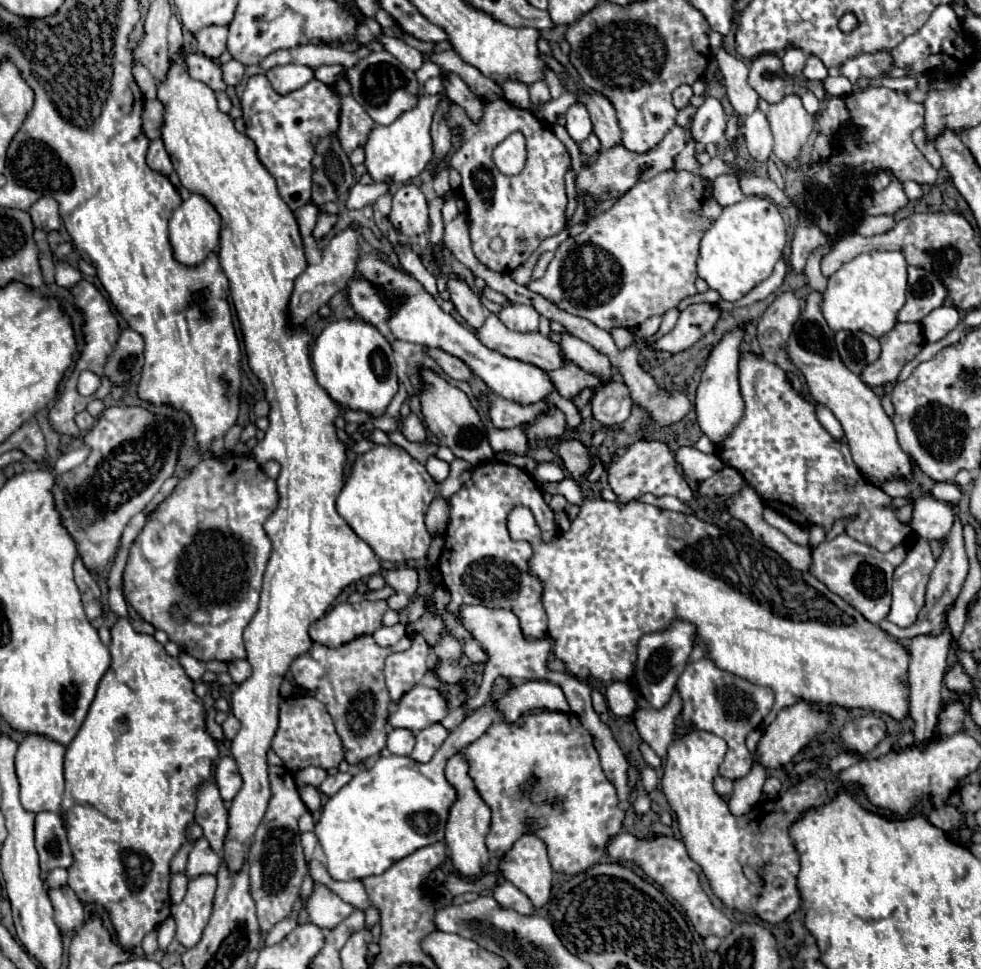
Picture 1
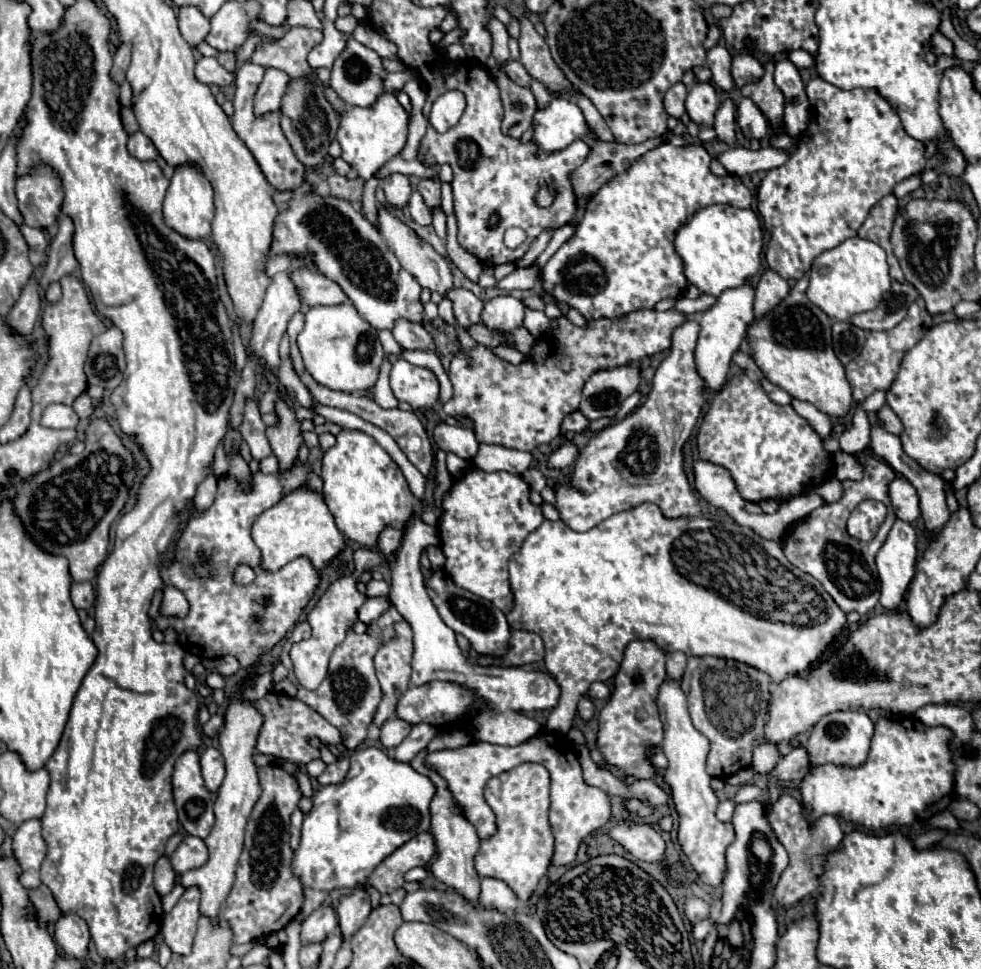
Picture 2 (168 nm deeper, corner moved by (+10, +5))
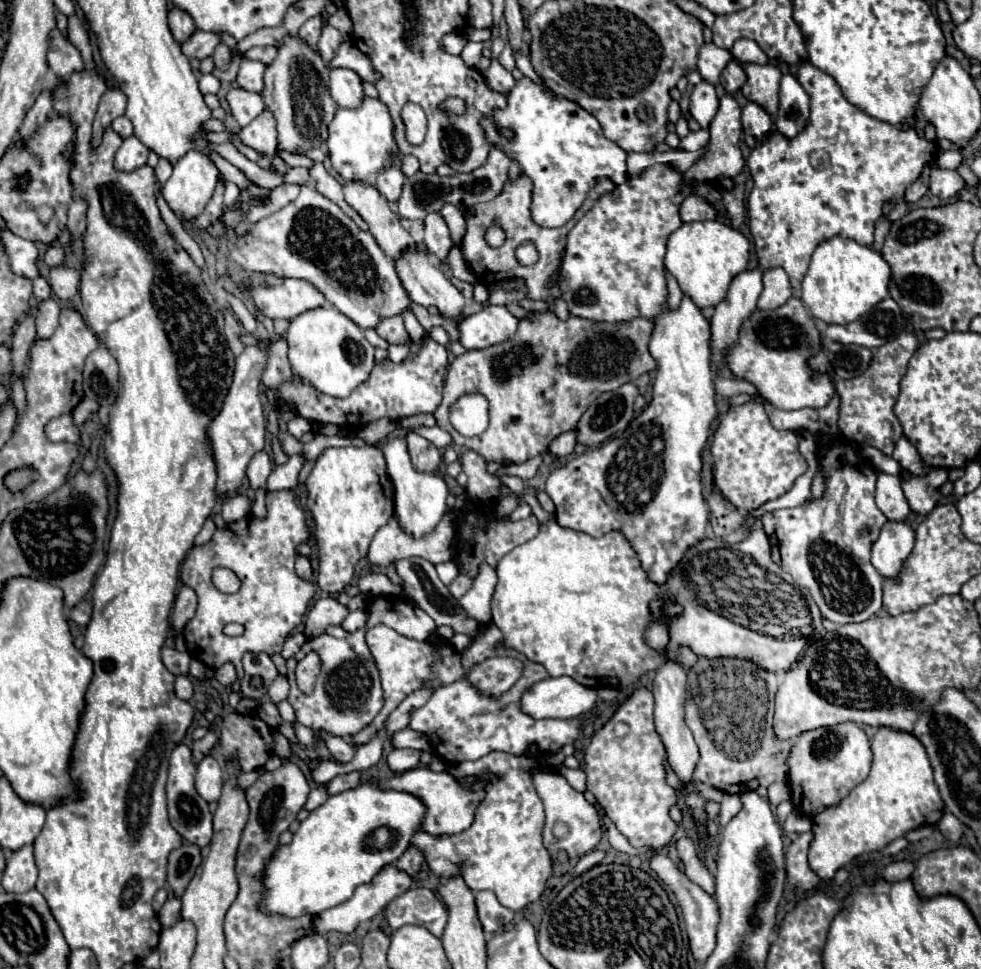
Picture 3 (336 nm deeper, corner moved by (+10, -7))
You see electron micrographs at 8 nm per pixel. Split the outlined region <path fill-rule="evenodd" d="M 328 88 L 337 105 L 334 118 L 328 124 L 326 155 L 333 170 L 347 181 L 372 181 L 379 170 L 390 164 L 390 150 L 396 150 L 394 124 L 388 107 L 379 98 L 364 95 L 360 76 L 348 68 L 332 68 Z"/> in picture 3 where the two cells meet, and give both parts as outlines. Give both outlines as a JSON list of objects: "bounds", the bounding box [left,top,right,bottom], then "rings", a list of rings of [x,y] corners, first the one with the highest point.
[{"bounds":[328,68,364,108],"rings":[[[332,68],[328,88],[332,100],[340,108],[358,108],[364,99],[360,76],[348,68]]]},{"bounds":[326,95,396,181],"rings":[[[364,95],[358,108],[337,107],[334,118],[328,124],[326,155],[333,170],[347,181],[372,181],[379,170],[390,164],[390,150],[396,150],[394,124],[388,107],[379,98]]]}]

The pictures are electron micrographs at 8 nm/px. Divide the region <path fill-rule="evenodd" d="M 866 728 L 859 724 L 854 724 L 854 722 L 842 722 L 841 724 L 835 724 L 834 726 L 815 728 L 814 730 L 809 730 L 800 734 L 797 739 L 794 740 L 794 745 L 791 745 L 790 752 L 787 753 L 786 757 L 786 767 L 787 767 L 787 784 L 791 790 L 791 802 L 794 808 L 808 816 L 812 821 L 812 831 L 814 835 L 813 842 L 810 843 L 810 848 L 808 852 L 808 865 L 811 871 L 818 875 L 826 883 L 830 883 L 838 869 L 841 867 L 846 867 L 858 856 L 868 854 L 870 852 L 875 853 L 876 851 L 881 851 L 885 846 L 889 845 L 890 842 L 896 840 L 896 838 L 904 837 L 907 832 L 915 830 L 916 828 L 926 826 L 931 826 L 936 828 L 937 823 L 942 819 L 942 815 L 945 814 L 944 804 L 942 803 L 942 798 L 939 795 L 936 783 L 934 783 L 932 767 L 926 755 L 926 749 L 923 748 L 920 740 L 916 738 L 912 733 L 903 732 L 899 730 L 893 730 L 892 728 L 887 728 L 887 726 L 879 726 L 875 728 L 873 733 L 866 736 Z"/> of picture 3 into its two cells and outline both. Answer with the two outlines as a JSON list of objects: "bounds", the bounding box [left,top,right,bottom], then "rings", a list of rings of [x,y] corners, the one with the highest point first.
[{"bounds":[787,722,873,816],"rings":[[[842,722],[834,726],[815,728],[800,734],[787,753],[787,784],[791,790],[794,808],[808,816],[816,816],[826,808],[837,806],[854,787],[868,777],[873,760],[870,734],[866,728],[854,722]]]},{"bounds":[808,726,945,883],"rings":[[[887,726],[875,728],[870,736],[871,752],[873,756],[870,773],[864,782],[854,787],[850,794],[840,801],[837,806],[826,808],[820,814],[812,816],[813,842],[808,852],[808,865],[811,871],[826,883],[830,883],[838,869],[846,867],[858,856],[881,851],[896,838],[904,837],[907,832],[916,828],[931,826],[936,828],[937,823],[945,814],[944,804],[934,783],[932,767],[920,740],[912,733],[893,730]]]}]

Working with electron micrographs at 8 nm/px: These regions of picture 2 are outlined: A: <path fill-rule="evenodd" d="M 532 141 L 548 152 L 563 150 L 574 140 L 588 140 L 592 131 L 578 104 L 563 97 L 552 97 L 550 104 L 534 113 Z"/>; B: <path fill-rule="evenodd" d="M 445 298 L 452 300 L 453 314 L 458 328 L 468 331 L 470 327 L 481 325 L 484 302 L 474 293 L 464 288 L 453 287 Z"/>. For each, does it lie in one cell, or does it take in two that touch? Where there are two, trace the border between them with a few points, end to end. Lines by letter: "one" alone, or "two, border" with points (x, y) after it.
A: one
B: one

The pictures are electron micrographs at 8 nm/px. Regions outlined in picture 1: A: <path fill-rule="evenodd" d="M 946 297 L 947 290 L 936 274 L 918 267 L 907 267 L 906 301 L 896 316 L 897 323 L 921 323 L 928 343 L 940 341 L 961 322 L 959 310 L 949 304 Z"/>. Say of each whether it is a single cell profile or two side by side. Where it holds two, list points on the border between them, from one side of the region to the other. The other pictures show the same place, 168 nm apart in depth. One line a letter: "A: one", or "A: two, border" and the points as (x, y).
A: two, border (946, 302), (934, 308), (921, 322)

